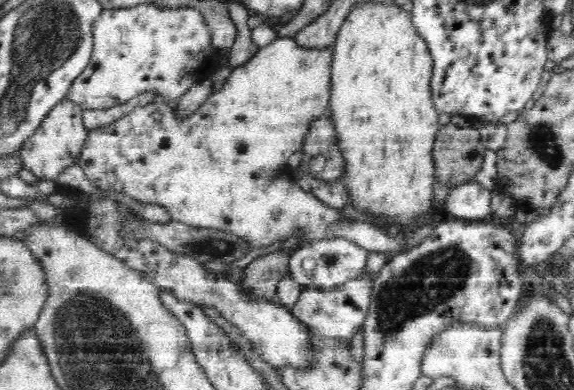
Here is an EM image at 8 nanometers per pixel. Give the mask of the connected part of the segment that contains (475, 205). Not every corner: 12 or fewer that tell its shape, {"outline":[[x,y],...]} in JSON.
{"outline":[[473,180],[450,189],[444,211],[459,221],[487,220],[492,194]]}

